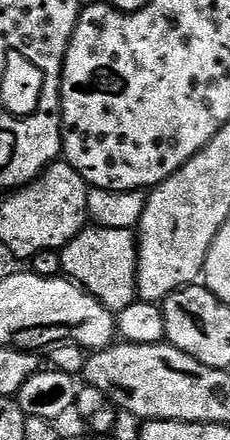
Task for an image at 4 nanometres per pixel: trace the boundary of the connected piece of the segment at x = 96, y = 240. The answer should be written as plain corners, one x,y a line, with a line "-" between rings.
88,226
73,241
69,241
67,246
62,248
63,270
62,274
66,278
76,282
84,291
87,291
101,305
105,305
112,313
118,313
125,309
125,305
134,303
137,298
139,286
137,285
137,265
139,264
139,245
136,232
132,229
109,229
108,227

